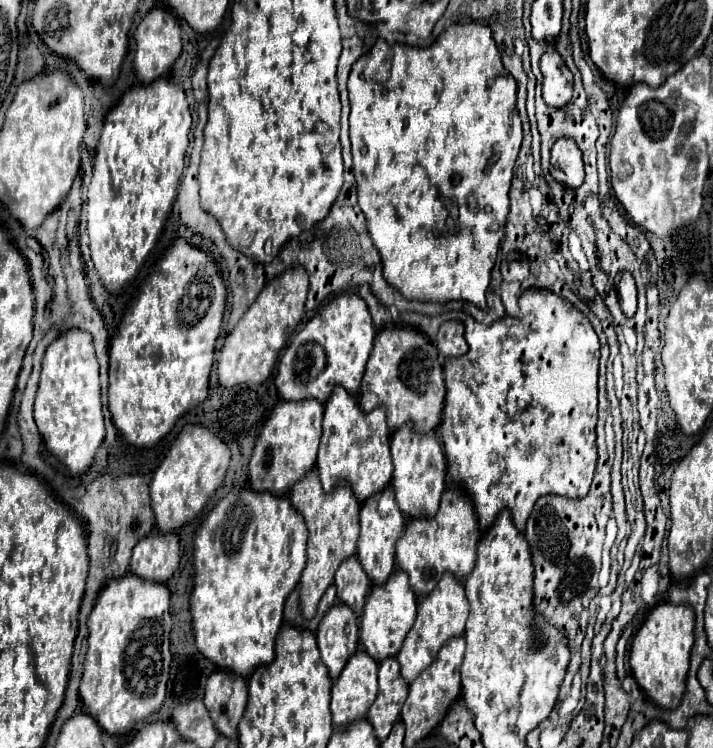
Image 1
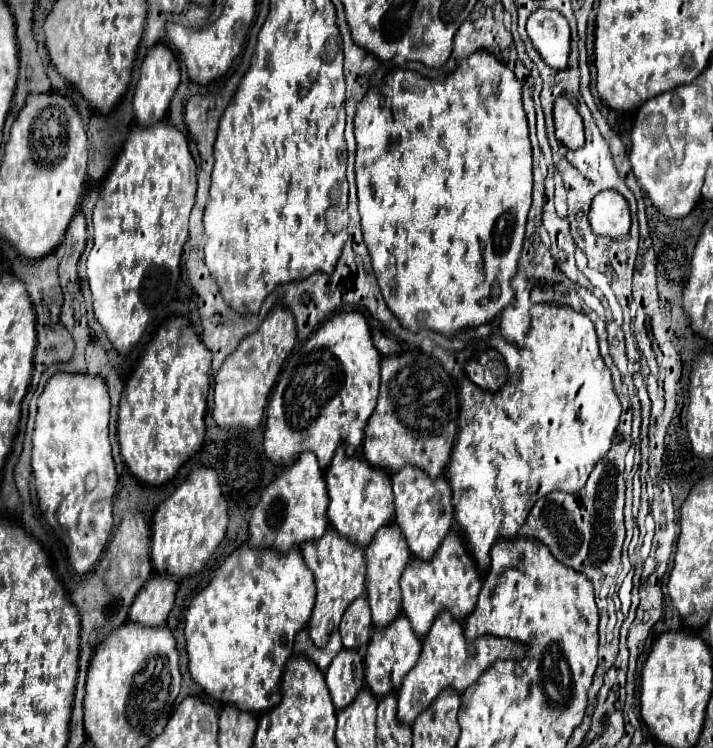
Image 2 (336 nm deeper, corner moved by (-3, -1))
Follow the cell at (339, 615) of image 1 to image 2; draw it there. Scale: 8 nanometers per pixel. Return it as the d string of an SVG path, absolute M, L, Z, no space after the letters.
M343 649L325 671L325 681L337 711L351 705L359 689L365 687L361 655L355 649Z

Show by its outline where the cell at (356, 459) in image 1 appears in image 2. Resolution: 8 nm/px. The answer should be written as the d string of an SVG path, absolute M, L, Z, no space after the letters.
M343 445L337 449L335 459L331 461L329 469L325 471L327 491L329 491L329 507L327 517L331 527L343 535L345 539L353 541L355 545L367 547L373 535L393 523L393 493L391 493L391 477L377 467L371 467L363 459L347 459Z

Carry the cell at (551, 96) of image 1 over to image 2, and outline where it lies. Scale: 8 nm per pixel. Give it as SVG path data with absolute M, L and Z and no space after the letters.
M537 9L527 19L527 33L549 67L565 69L569 57L569 23L555 9Z

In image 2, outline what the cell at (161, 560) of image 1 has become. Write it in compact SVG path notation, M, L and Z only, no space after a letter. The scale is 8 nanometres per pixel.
M151 577L147 585L137 593L135 605L131 605L129 619L147 627L161 627L167 623L167 615L173 609L177 583L171 577Z

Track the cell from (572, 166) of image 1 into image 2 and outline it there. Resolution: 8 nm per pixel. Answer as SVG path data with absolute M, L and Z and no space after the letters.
M557 97L553 103L553 119L555 119L555 135L567 149L583 147L583 119L577 113L575 105L565 97Z

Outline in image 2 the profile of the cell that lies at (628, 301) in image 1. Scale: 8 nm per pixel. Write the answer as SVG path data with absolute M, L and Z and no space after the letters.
M613 189L595 195L589 211L591 229L595 235L625 237L629 233L629 203Z

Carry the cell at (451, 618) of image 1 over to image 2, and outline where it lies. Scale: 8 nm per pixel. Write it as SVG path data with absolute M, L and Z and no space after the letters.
M443 611L435 619L431 631L423 639L423 651L421 651L417 665L407 673L403 685L397 693L397 701L399 701L397 717L401 723L413 725L413 721L427 709L427 705L431 705L431 701L435 697L439 697L439 693L449 689L449 687L461 695L469 685L473 685L477 681L477 677L495 659L499 659L499 657L523 657L523 653L527 651L525 645L515 645L513 641L499 641L497 637L485 635L479 639L479 653L471 657L467 653L467 641L463 637L461 629L463 629L463 625L459 621L455 621L449 611Z

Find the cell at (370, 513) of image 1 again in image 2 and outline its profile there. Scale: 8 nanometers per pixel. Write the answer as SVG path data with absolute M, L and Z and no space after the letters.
M393 523L375 533L371 545L365 549L365 557L367 557L367 603L371 609L375 629L383 629L391 621L395 621L401 613L399 579L401 579L403 569L411 561L411 551L407 549L403 535L399 533L399 529L395 529L395 523Z

